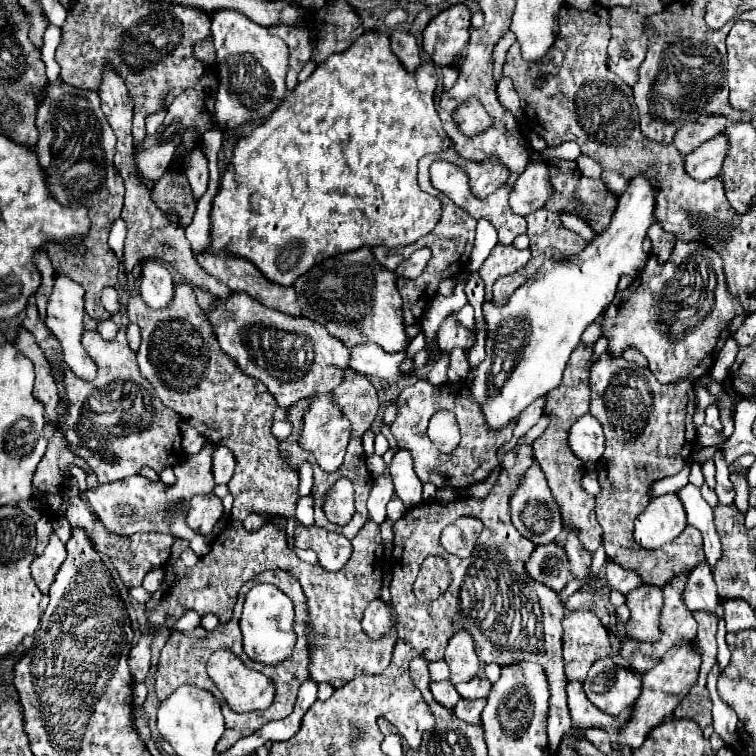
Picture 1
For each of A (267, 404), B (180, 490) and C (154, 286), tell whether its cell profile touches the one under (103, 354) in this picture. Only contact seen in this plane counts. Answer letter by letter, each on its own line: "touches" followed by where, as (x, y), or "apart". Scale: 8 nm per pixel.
A: touches (154, 389)
B: touches (118, 479)
C: apart

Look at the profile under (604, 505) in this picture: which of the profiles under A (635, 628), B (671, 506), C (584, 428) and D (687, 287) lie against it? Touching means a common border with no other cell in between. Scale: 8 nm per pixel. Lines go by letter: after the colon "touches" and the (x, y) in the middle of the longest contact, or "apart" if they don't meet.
A: touches (653, 585)
B: touches (645, 547)
C: touches (603, 435)
D: touches (671, 382)

